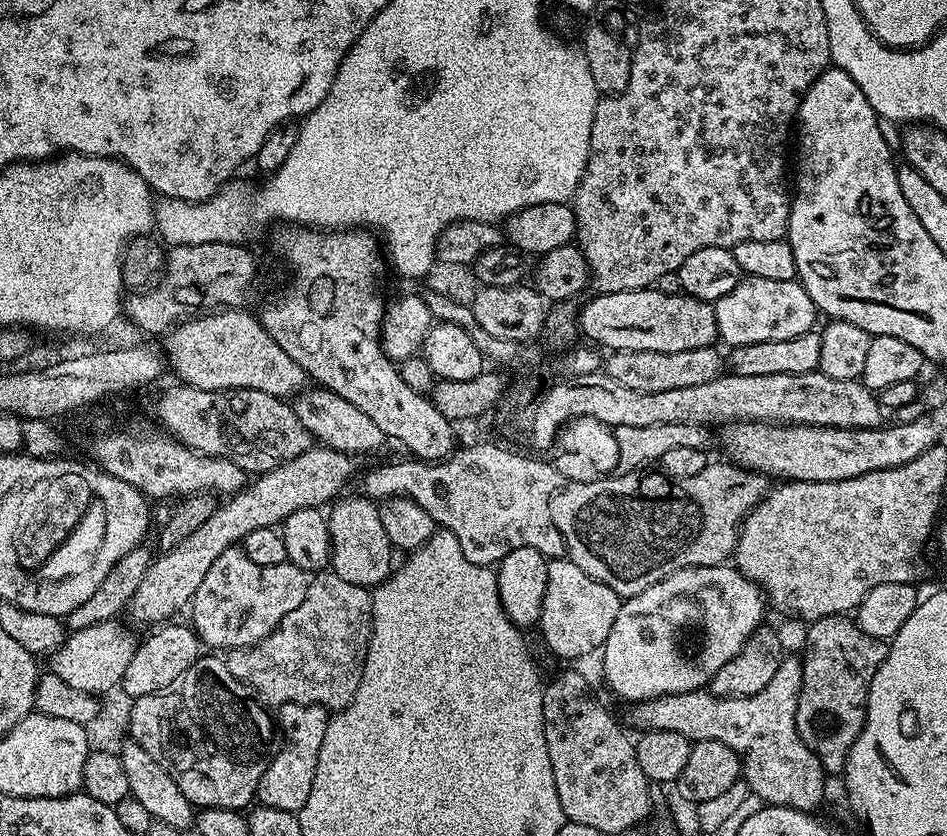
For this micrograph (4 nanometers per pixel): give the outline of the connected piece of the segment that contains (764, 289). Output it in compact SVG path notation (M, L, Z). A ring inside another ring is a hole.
M744 276L737 282L729 293L723 294L714 303L714 318L718 322L718 337L728 343L729 349L746 346L754 342L774 342L786 338L798 338L798 334L806 334L817 327L816 316L818 309L816 303L806 294L804 285L799 279L786 282L773 282L771 278L754 278Z

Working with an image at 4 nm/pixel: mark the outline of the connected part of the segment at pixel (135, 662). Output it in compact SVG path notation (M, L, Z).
M168 622L149 631L152 633L137 643L134 658L130 658L130 666L126 666L126 674L120 680L120 688L128 698L167 693L179 681L180 676L190 670L192 663L200 659L200 637L187 623L176 623Z

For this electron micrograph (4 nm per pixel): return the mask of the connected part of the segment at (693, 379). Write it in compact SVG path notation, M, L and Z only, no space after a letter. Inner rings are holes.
M715 347L678 350L677 352L618 348L607 353L608 356L602 364L602 371L610 378L614 378L614 382L622 386L630 386L630 390L642 390L646 394L683 390L685 386L702 386L702 382L710 382L721 375L722 356L719 356L716 351Z

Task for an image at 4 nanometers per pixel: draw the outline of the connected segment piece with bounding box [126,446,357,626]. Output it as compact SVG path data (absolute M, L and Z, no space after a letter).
M313 446L309 452L290 462L269 472L259 473L241 492L235 492L217 506L214 514L210 514L206 523L198 526L198 530L194 530L190 538L182 538L178 546L167 549L160 554L164 556L157 555L153 559L138 590L128 603L127 619L133 625L152 624L148 626L160 626L171 621L175 612L180 612L183 608L185 611L191 605L192 596L198 586L202 586L202 578L206 578L206 573L210 566L214 566L218 554L237 547L246 538L246 534L250 534L250 530L283 525L285 518L294 514L294 510L320 508L324 503L327 505L335 501L345 491L343 488L347 486L348 479L355 474L356 463L346 452Z

